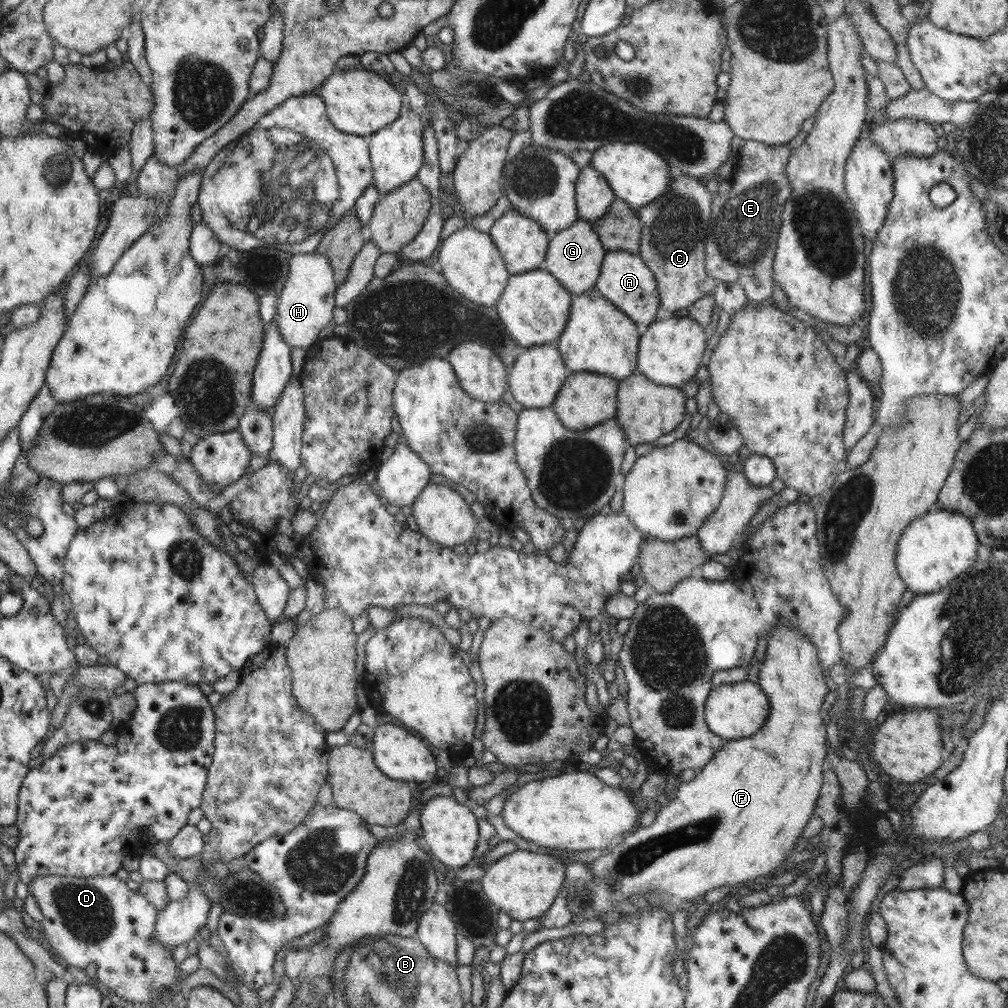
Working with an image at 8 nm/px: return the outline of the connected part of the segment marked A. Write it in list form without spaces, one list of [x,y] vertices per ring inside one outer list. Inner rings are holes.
[[[608,250],[602,261],[600,276],[595,288],[604,295],[616,308],[627,314],[642,334],[656,318],[660,307],[659,291],[653,272],[646,266],[638,253]]]

